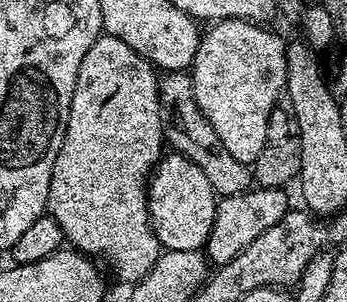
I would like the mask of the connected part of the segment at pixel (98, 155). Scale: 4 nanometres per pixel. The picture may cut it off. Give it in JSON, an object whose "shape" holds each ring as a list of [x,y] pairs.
{"shape":[[[108,34],[100,36],[79,62],[63,146],[51,170],[48,215],[59,222],[59,230],[76,251],[109,267],[126,286],[143,279],[163,251],[149,221],[149,177],[163,155],[161,144],[163,148],[167,140],[158,83],[158,69],[135,54],[127,42]]]}

